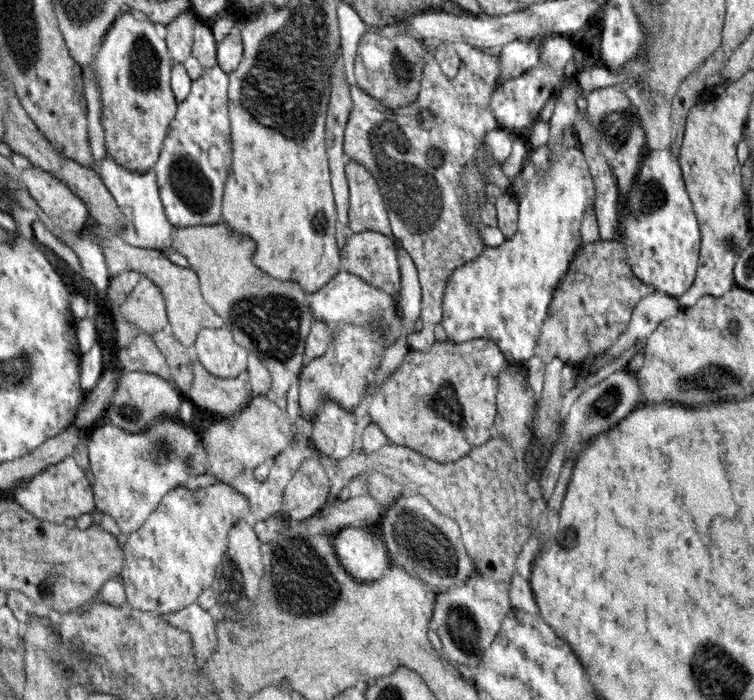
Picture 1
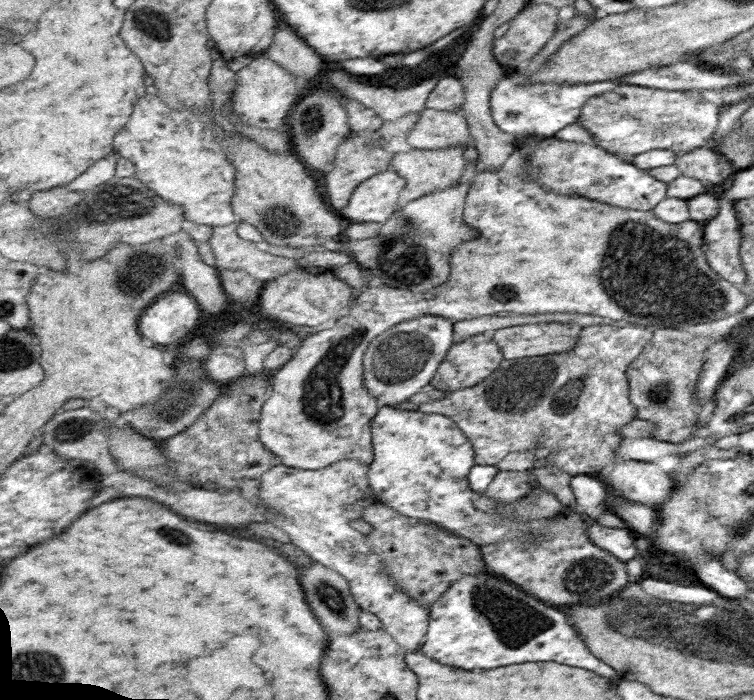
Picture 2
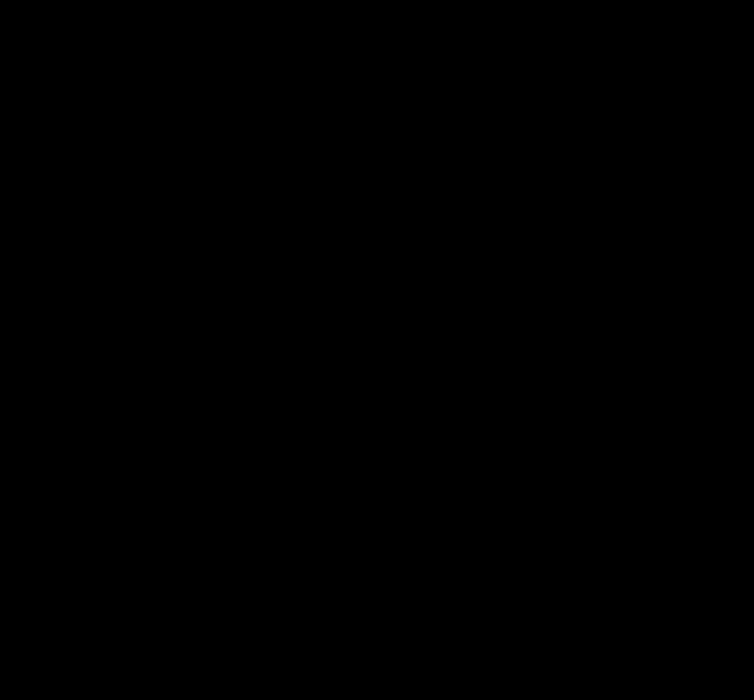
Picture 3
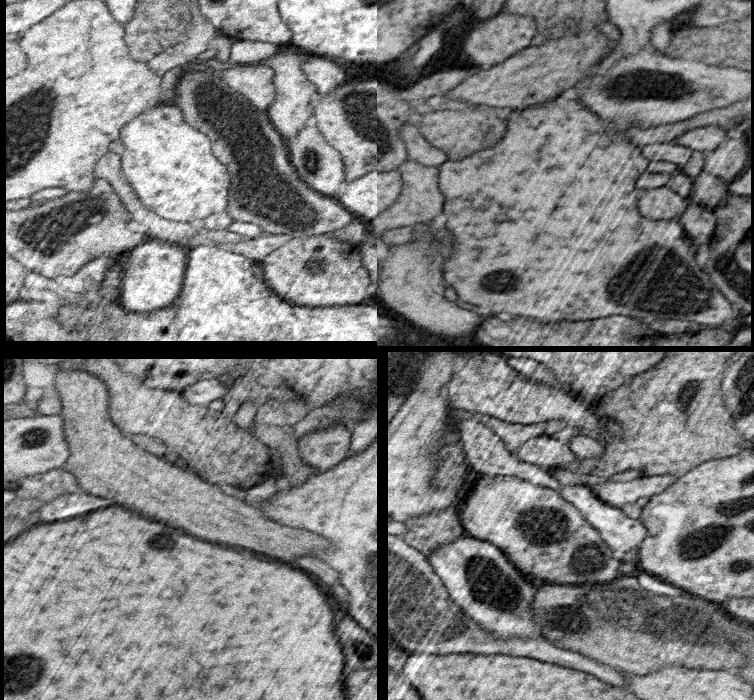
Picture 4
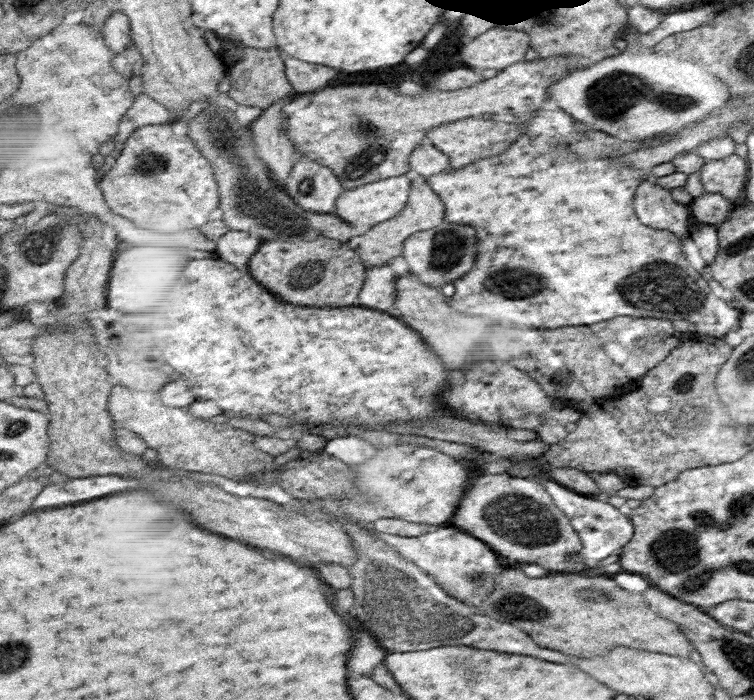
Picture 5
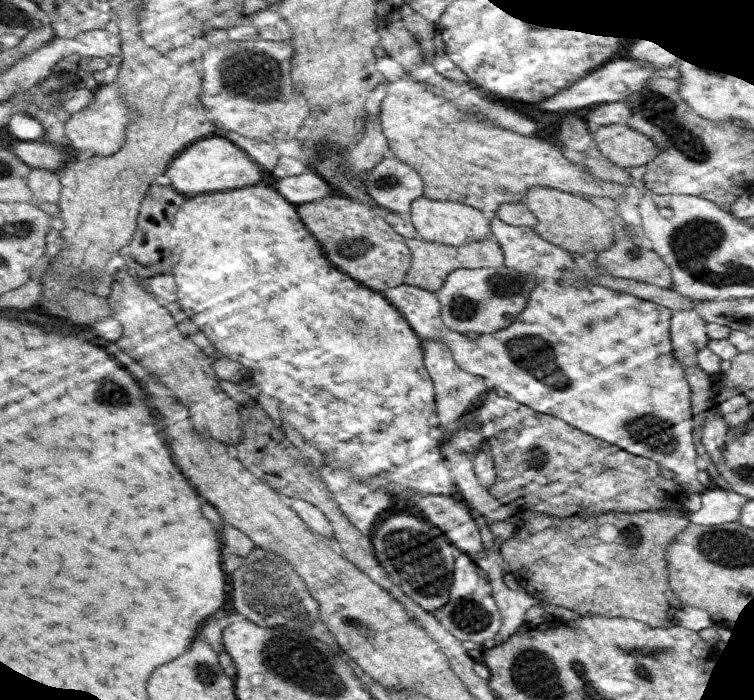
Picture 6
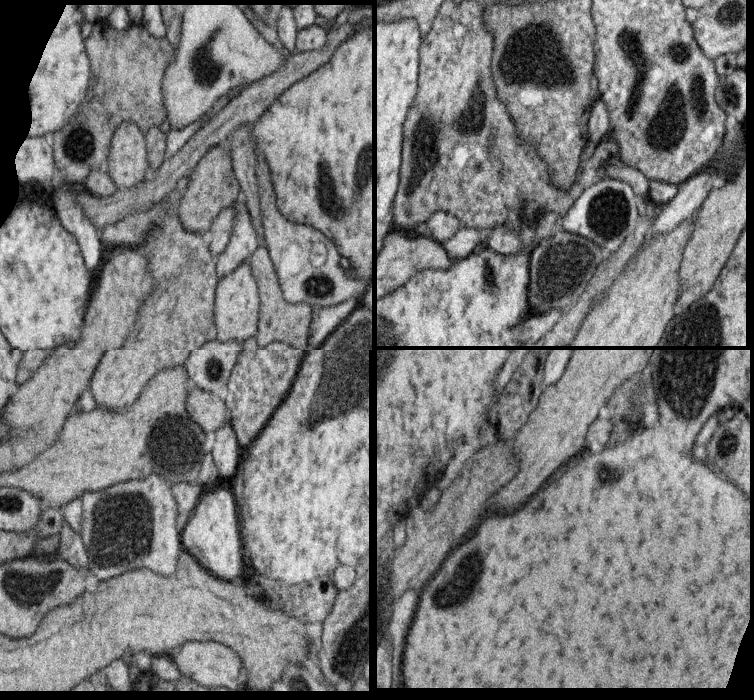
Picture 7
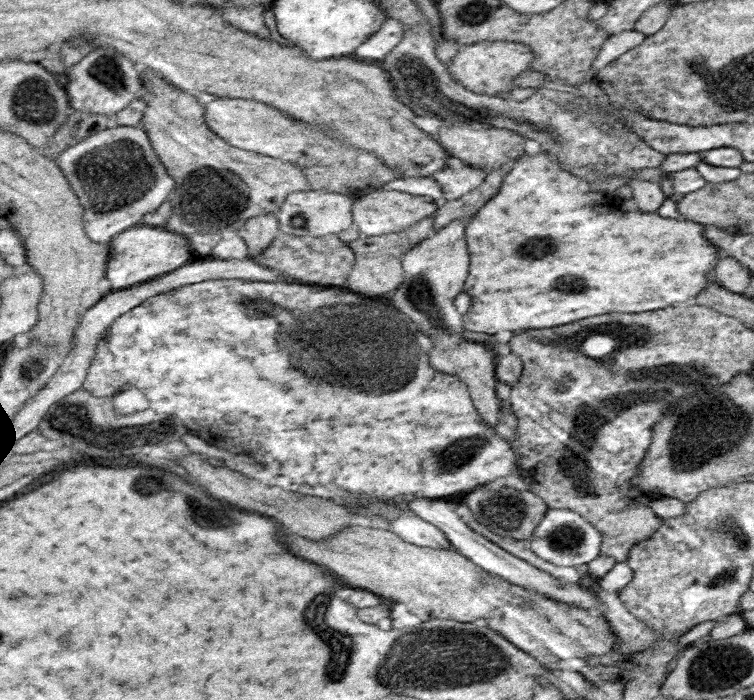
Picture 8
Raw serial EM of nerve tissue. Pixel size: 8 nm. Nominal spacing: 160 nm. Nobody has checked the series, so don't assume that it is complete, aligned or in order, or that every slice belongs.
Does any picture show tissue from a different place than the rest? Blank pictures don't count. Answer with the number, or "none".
none

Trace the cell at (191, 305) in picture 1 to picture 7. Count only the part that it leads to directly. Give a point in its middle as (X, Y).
(278, 320)

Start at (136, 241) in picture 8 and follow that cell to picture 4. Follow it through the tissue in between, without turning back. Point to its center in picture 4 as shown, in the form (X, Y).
(156, 271)

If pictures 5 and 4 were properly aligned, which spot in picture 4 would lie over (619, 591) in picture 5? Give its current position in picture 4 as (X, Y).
(629, 592)

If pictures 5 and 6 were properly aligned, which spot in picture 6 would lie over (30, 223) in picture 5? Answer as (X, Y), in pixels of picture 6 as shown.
(135, 71)

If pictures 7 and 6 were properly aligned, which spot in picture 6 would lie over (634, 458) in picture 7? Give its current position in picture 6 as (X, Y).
(208, 582)

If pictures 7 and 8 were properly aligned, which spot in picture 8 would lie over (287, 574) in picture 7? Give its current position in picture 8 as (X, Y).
(130, 343)

